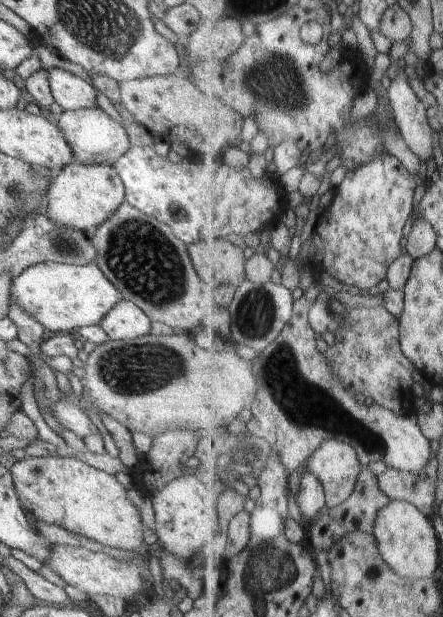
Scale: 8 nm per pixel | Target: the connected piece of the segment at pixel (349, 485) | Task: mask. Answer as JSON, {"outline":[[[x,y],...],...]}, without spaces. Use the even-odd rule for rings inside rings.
{"outline":[[[331,439],[318,448],[306,467],[307,471],[315,473],[324,482],[328,505],[338,507],[357,490],[365,464],[355,446]]]}

